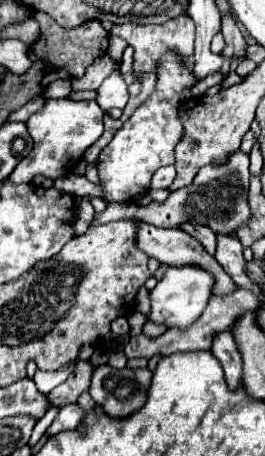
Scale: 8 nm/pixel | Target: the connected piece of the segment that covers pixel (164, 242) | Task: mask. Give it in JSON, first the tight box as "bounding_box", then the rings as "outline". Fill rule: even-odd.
{"bounding_box":[135,222,235,294],"outline":[[[139,222],[137,226],[137,234],[135,234],[135,244],[147,252],[151,258],[157,258],[159,262],[167,264],[167,266],[185,266],[185,264],[197,264],[197,266],[205,266],[205,270],[209,270],[215,278],[217,278],[217,288],[213,288],[213,294],[229,294],[229,290],[235,290],[235,282],[229,278],[229,274],[225,274],[225,270],[221,270],[221,266],[217,266],[217,260],[205,252],[205,248],[195,240],[189,238],[189,234],[185,234],[181,228],[157,228],[153,224],[145,224]]]}

